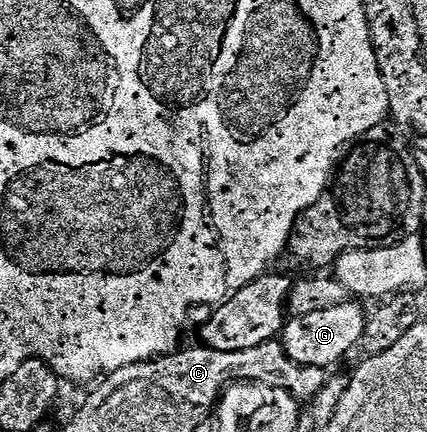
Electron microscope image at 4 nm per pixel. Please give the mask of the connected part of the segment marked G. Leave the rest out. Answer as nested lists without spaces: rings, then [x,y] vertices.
[[[352,303],[327,307],[327,311],[311,311],[311,315],[290,316],[279,334],[279,340],[286,356],[297,365],[328,370],[329,365],[343,360],[352,349],[360,346],[366,316],[364,308],[361,310]]]

